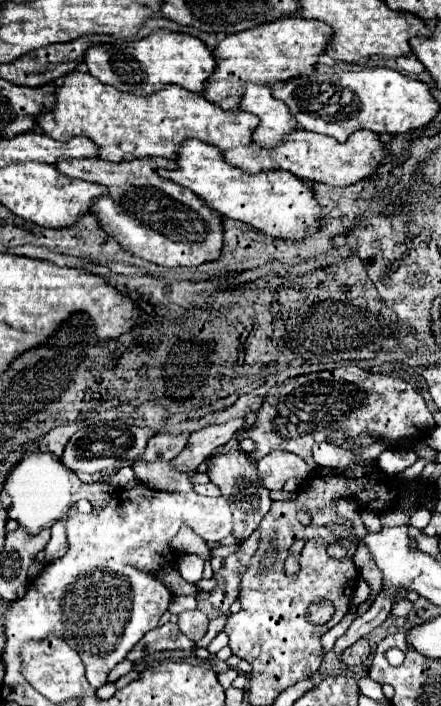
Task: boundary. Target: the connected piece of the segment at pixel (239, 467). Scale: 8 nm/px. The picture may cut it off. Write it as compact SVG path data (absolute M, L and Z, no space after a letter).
M231 450L231 452L217 452L213 456L207 458L209 466L207 466L207 474L211 478L211 482L215 482L221 488L221 494L225 498L229 498L231 510L233 510L233 534L239 540L245 540L247 536L251 536L251 532L259 526L261 518L269 512L271 508L271 498L269 498L269 490L261 486L261 480L257 480L257 464L253 462L253 458L243 452L243 450Z

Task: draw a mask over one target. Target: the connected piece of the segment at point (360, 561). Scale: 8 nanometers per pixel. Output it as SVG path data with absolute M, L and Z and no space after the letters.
M363 546L357 548L353 560L355 560L355 566L357 566L359 574L361 574L361 580L367 582L369 588L371 588L369 600L375 600L375 596L381 592L381 586L383 586L383 584L381 584L381 572L375 568L375 564L373 564L371 558L369 558L367 548L363 548Z

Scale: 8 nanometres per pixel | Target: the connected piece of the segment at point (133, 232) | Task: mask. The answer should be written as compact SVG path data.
M137 158L123 162L105 160L63 160L55 164L61 174L107 186L107 196L91 204L101 228L113 236L129 254L157 266L199 266L221 256L223 226L221 214L205 206L193 192L157 176L157 168L175 168L167 158Z

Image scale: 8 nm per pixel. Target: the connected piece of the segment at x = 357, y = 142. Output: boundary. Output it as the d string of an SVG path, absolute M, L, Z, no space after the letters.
M299 128L299 130L285 134L281 138L281 142L275 144L273 148L263 148L253 142L253 144L241 146L241 148L223 150L225 162L229 162L249 174L255 174L261 170L287 170L303 180L317 180L317 182L325 182L331 186L349 186L363 178L369 178L371 174L375 174L375 170L383 158L385 158L385 148L379 142L377 134L369 132L369 130L357 130L357 132L349 134L349 138L341 144L335 138Z

